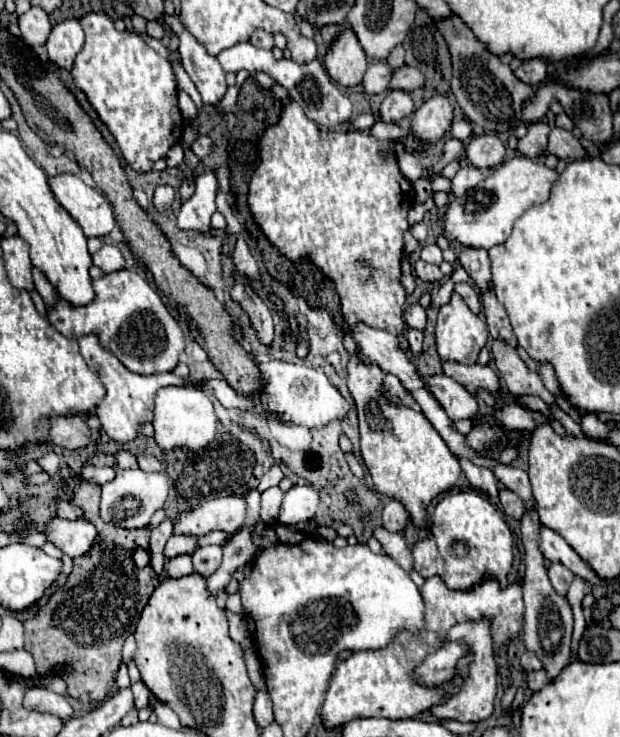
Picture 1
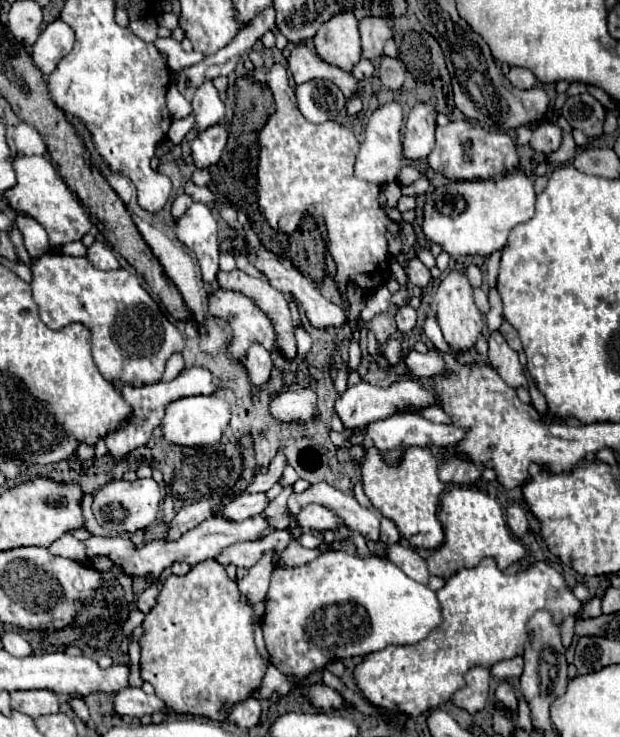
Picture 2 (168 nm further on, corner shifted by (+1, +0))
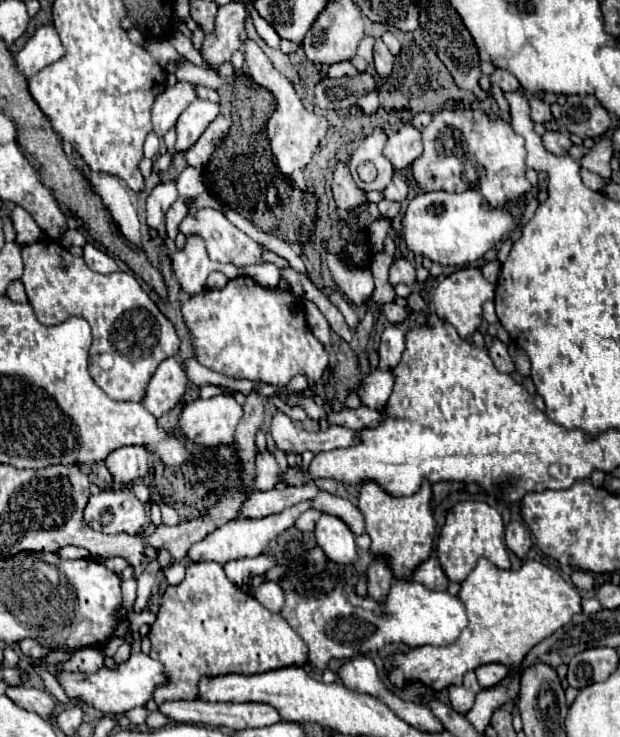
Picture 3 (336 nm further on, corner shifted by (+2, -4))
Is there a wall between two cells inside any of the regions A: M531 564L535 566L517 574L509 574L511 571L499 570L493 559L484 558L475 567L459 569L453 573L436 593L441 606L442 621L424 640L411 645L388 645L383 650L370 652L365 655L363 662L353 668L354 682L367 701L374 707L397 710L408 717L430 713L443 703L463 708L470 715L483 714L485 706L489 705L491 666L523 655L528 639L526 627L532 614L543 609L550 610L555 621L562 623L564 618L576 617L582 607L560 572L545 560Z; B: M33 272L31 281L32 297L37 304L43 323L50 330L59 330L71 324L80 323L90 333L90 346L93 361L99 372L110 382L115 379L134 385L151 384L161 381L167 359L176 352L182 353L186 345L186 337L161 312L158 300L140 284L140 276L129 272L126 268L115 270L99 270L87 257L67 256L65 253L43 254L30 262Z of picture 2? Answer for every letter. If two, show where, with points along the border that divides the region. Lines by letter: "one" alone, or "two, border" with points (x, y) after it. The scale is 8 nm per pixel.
A: two, border (490, 668), (483, 665), (473, 666), (465, 674), (464, 685), (450, 698), (449, 702)
B: one

